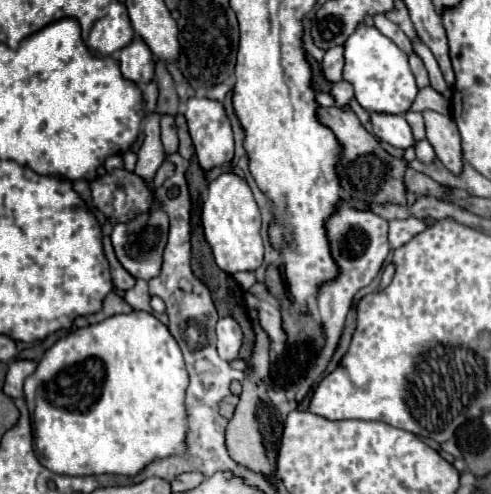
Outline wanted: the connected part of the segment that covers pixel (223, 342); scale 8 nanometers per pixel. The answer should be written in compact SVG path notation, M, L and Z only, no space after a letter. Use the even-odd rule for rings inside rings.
M223 317L223 319L219 319L215 333L217 333L217 353L219 353L219 357L225 359L225 361L237 359L241 339L243 339L239 323L231 317Z

